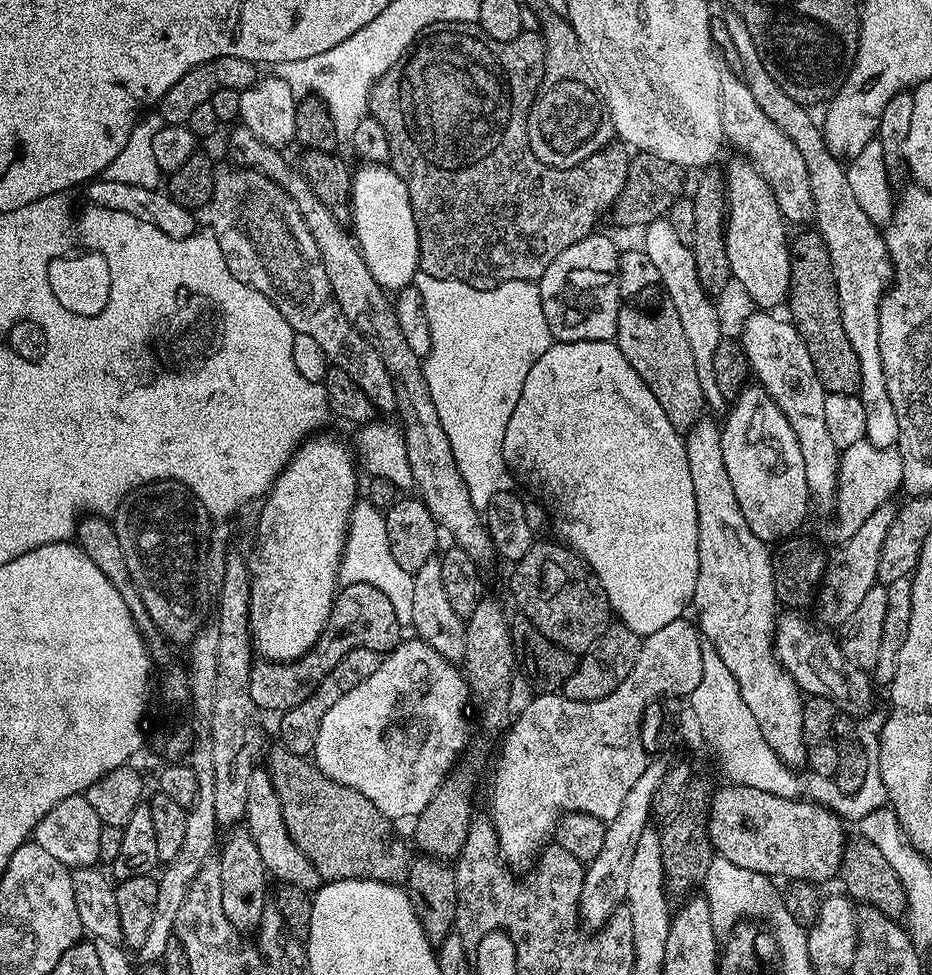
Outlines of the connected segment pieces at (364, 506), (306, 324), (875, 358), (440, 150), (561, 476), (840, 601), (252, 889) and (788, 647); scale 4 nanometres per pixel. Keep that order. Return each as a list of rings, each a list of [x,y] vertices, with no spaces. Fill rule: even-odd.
[[[367,500],[357,501],[350,513],[345,536],[343,557],[340,559],[338,580],[341,585],[364,582],[382,590],[393,603],[394,612],[402,626],[411,625],[413,613],[413,575],[402,570],[390,551],[389,534],[381,509]]]
[[[236,167],[240,168],[215,169],[210,203],[210,228],[218,238],[230,274],[238,282],[246,282],[246,286],[258,290],[258,294],[266,294],[278,306],[282,318],[290,322],[293,332],[310,334],[328,355],[329,365],[346,370],[362,394],[370,398],[377,413],[395,413],[390,374],[386,374],[382,358],[374,354],[366,338],[354,330],[338,306],[330,290],[330,278],[326,278],[326,266],[322,266],[318,242],[314,242],[314,234],[310,234],[298,206],[269,176],[263,176],[255,168]]]
[[[725,11],[722,32],[734,41],[734,47],[742,58],[742,79],[744,85],[754,94],[758,106],[762,106],[766,118],[794,142],[802,162],[806,162],[806,174],[810,174],[810,191],[814,194],[815,231],[820,233],[828,247],[830,262],[838,290],[838,306],[842,310],[842,326],[846,329],[846,338],[858,354],[858,366],[862,370],[862,382],[858,393],[863,408],[866,410],[866,434],[869,440],[879,448],[895,449],[900,443],[898,414],[894,414],[894,402],[890,402],[890,390],[886,390],[886,374],[882,370],[882,350],[878,346],[878,314],[880,301],[890,287],[893,279],[892,259],[884,241],[884,233],[866,216],[858,206],[847,178],[847,167],[830,150],[824,141],[821,125],[811,116],[803,104],[794,102],[774,78],[770,78],[762,58],[758,58],[758,46],[746,30],[746,22],[737,12]]]
[[[438,22],[421,32],[401,60],[372,87],[368,111],[380,123],[382,130],[386,130],[386,138],[390,142],[390,166],[400,175],[402,182],[406,182],[410,206],[414,210],[414,222],[418,226],[419,271],[423,275],[430,278],[456,279],[478,288],[497,288],[511,280],[539,282],[542,274],[546,274],[546,266],[550,266],[550,262],[554,262],[554,258],[558,258],[558,254],[566,250],[566,246],[574,246],[574,242],[593,235],[595,228],[592,227],[599,222],[600,215],[604,211],[605,215],[610,206],[615,205],[616,196],[622,194],[630,159],[627,151],[619,152],[616,146],[609,146],[586,158],[577,168],[551,168],[539,160],[534,150],[530,150],[528,111],[532,109],[543,73],[544,42],[539,31],[525,30],[510,42],[498,42],[487,36],[480,29],[479,23]]]
[[[587,340],[586,342],[553,342],[530,366],[526,382],[522,382],[522,394],[518,394],[518,406],[506,422],[506,438],[502,438],[502,454],[509,473],[512,472],[532,492],[537,492],[548,503],[550,511],[556,515],[556,528],[560,531],[559,539],[576,555],[581,556],[592,573],[600,579],[604,593],[619,623],[625,624],[641,638],[670,626],[670,622],[681,619],[689,611],[694,590],[698,582],[698,506],[694,502],[694,482],[690,482],[690,462],[684,449],[685,437],[666,418],[658,398],[650,394],[650,386],[638,378],[638,370],[626,362],[622,350],[612,340]]]
[[[889,502],[883,504],[854,534],[846,541],[843,541],[833,556],[827,557],[824,565],[824,578],[820,581],[818,589],[818,605],[820,604],[820,616],[828,624],[839,626],[845,624],[858,610],[858,605],[862,603],[862,598],[866,598],[867,592],[877,587],[878,581],[878,558],[882,558],[882,542],[886,542],[886,533],[890,530],[890,524],[896,517],[897,505]]]
[[[236,826],[228,837],[223,837],[224,849],[219,849],[220,873],[222,874],[222,910],[226,918],[230,918],[230,926],[234,926],[242,934],[255,933],[260,926],[264,909],[269,907],[268,883],[270,877],[264,870],[262,854],[258,854],[258,846],[248,833],[247,827]]]
[[[784,610],[776,617],[776,656],[780,665],[794,678],[801,693],[808,696],[826,698],[836,705],[837,709],[860,716],[872,704],[874,681],[865,669],[850,664],[840,649],[837,637],[828,632],[815,632],[803,620],[796,610]]]

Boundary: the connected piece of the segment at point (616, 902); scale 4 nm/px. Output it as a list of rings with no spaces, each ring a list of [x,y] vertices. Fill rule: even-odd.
[[[660,758],[653,759],[642,770],[642,778],[630,786],[630,794],[626,794],[626,802],[622,802],[622,810],[618,810],[618,818],[607,821],[604,829],[604,845],[598,858],[584,869],[584,882],[580,895],[578,916],[592,927],[592,930],[603,928],[604,923],[612,916],[612,911],[621,907],[626,901],[626,878],[630,874],[630,861],[634,858],[634,846],[638,838],[649,825],[652,813],[652,799],[662,782],[666,771],[666,764]]]

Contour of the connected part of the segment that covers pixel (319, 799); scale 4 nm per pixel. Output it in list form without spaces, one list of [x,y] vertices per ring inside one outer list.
[[[282,746],[269,754],[266,771],[280,799],[288,835],[316,867],[321,881],[377,880],[397,886],[407,881],[408,848],[392,829],[393,821],[383,816],[370,798],[326,778],[311,759],[295,756]]]

